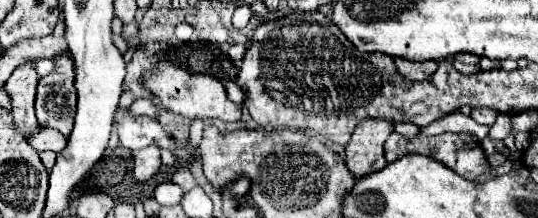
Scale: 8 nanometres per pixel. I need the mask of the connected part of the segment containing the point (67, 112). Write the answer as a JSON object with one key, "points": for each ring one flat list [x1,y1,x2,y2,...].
{"points":[[64,53,56,61,54,73,42,77,38,81,38,93,36,93,36,117,42,127,58,129,64,137,70,135,72,125,74,125,74,115,76,115,76,93,74,93,74,67,70,65,70,55]]}

